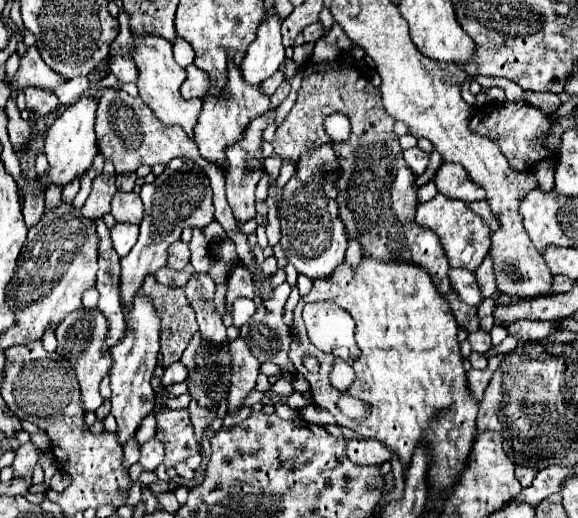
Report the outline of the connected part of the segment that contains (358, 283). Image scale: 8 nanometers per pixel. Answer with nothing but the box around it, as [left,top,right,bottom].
[289,258,479,500]

